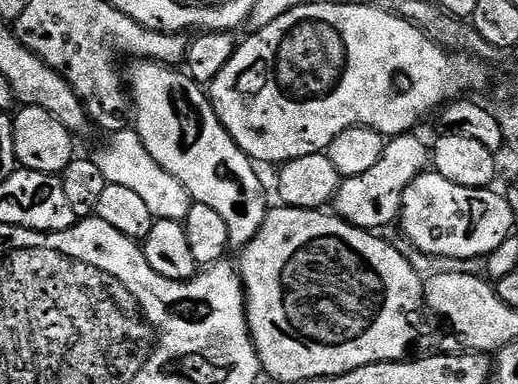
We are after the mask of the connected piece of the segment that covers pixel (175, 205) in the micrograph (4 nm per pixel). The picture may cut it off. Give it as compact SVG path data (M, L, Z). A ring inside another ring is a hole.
M127 127L115 131L109 136L109 139L110 141L106 145L94 153L102 177L105 177L110 184L125 186L126 189L137 193L138 197L142 198L142 201L149 207L155 220L183 222L192 204L191 192L178 181L176 175L169 168L166 168L159 160L154 159L150 153L146 152L146 147L135 128Z

